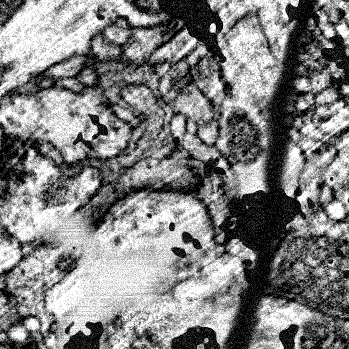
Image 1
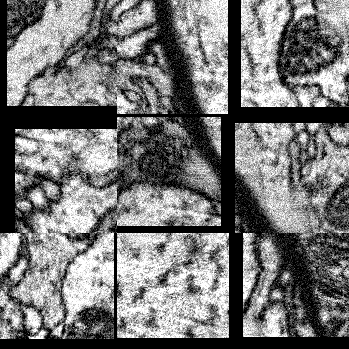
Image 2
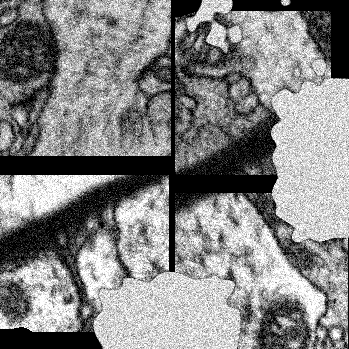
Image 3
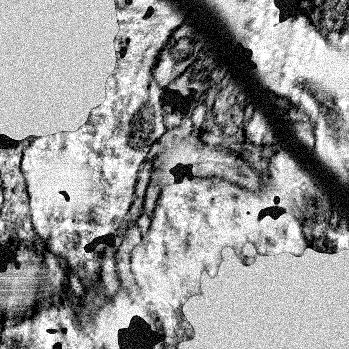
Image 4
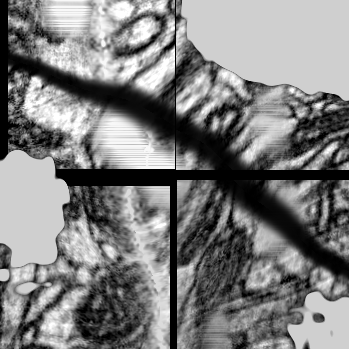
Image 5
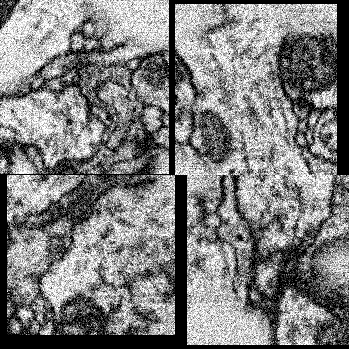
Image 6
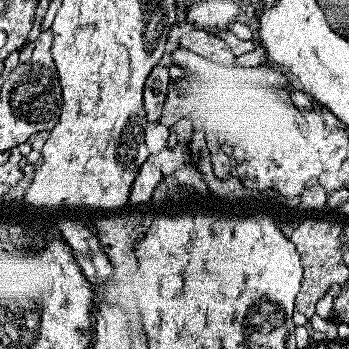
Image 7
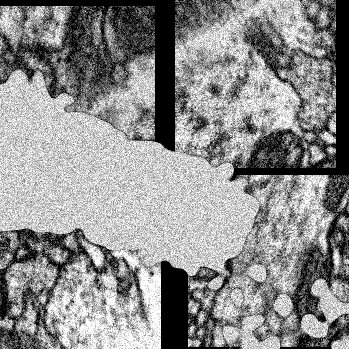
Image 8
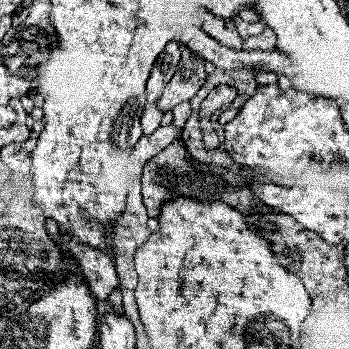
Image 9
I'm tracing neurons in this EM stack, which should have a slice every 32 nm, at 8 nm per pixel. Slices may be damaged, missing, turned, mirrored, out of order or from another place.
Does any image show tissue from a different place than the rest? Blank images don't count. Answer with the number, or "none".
5

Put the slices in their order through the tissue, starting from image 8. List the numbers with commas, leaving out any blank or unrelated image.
8, 2, 7, 9, 6, 1, 4, 3

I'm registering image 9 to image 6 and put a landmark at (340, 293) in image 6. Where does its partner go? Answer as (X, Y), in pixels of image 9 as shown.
(21, 291)

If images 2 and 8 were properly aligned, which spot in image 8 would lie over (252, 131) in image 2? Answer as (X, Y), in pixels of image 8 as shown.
(252, 299)

